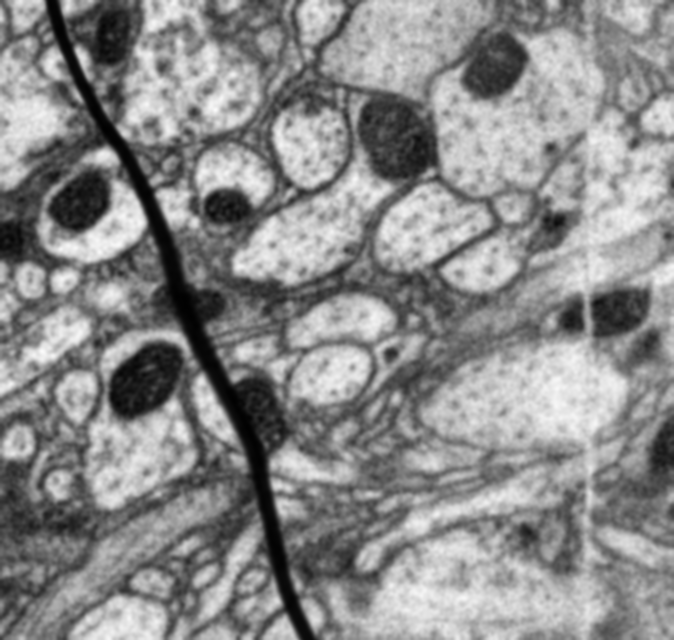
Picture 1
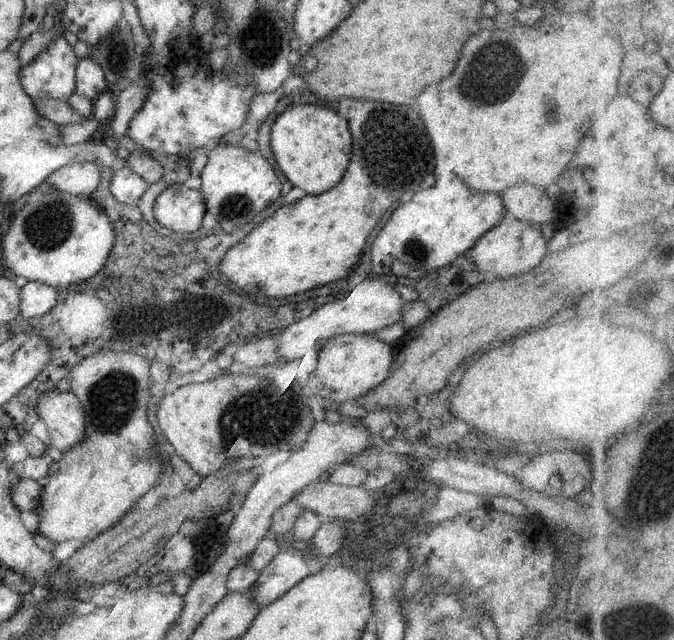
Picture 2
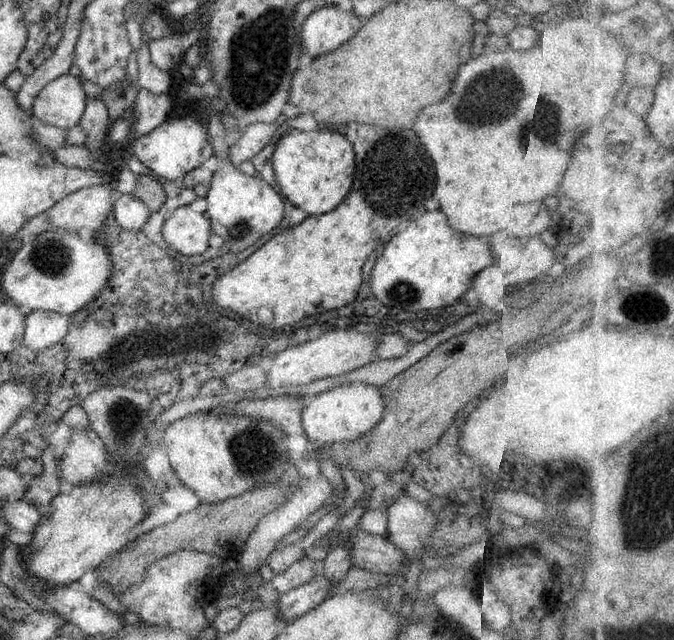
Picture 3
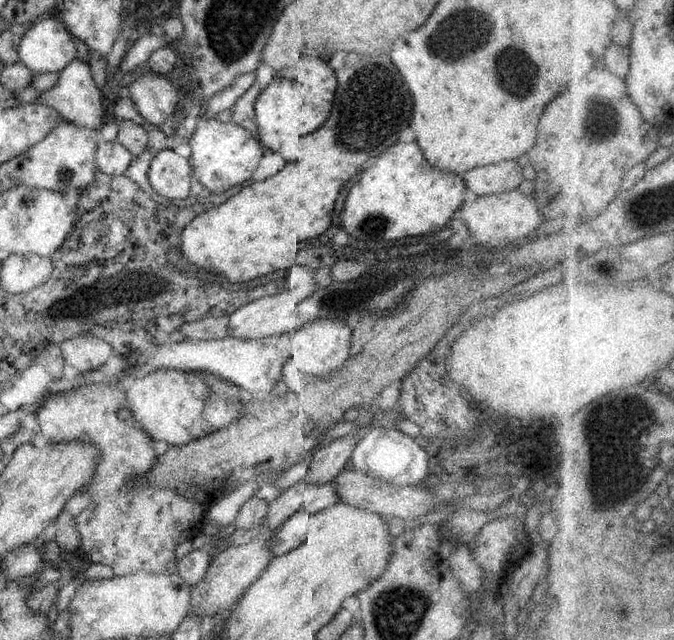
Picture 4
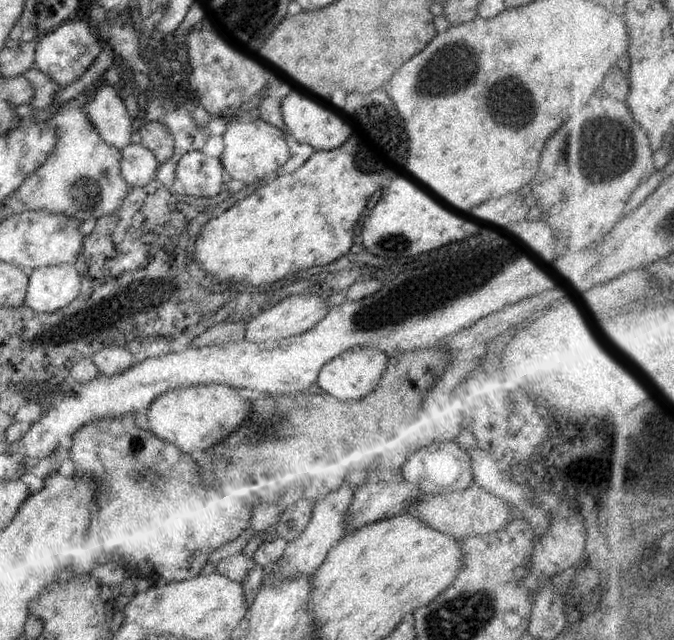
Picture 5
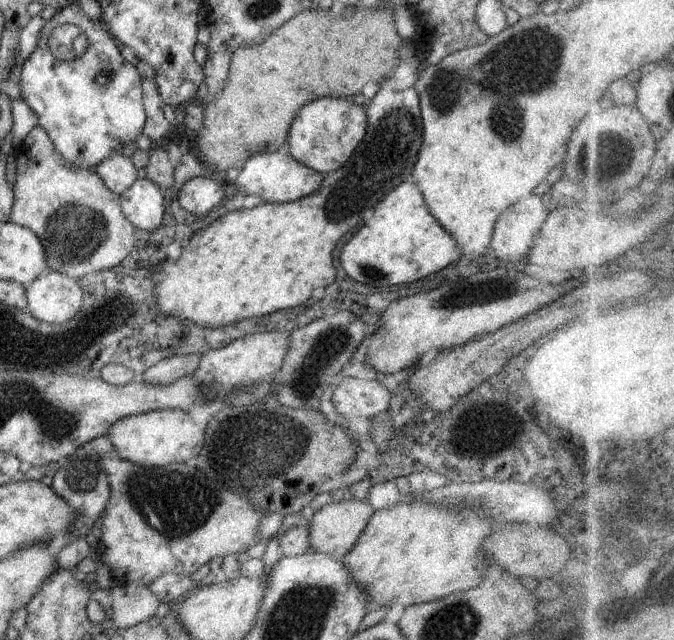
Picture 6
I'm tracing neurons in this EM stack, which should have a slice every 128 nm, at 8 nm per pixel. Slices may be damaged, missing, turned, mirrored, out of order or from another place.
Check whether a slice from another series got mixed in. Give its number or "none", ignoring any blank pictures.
none

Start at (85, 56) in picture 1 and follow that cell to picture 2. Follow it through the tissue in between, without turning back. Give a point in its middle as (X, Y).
(90, 80)

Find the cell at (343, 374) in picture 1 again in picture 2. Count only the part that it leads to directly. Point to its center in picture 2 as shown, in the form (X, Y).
(350, 367)

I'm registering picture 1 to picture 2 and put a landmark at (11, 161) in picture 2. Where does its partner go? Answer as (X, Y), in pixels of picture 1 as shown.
(33, 146)

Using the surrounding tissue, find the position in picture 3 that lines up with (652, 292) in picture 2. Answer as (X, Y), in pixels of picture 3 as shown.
(650, 305)

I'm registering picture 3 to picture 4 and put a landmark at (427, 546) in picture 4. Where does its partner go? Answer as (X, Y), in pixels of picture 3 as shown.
(460, 616)

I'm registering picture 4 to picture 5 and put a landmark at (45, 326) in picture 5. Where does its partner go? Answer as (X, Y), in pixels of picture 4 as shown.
(19, 312)

